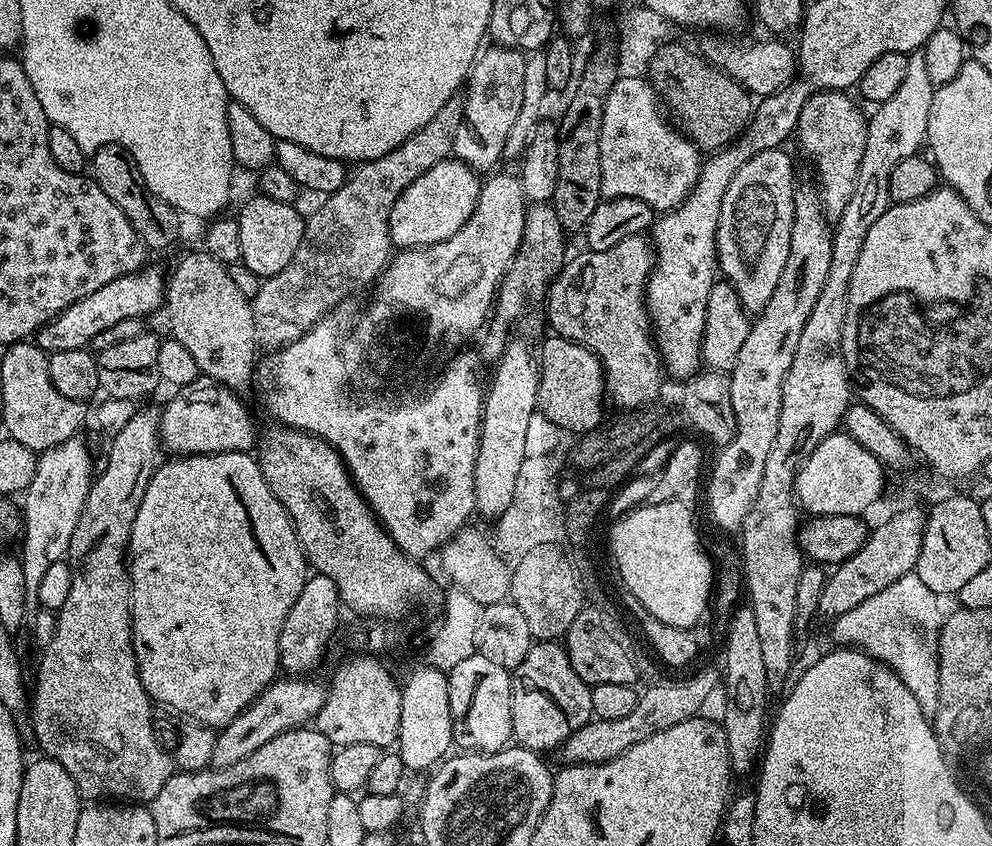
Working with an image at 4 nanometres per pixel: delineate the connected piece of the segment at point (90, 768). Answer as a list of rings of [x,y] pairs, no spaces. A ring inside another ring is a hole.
[[[137,407],[136,416],[126,422],[123,430],[118,430],[116,436],[111,437],[108,448],[108,461],[104,464],[104,469],[95,473],[92,481],[92,489],[86,498],[86,506],[82,510],[82,518],[78,518],[78,526],[74,526],[74,538],[70,538],[67,559],[72,560],[72,581],[68,584],[68,593],[64,596],[64,605],[58,608],[56,618],[56,629],[54,638],[39,653],[40,665],[36,668],[36,690],[30,694],[30,713],[32,712],[32,732],[36,735],[36,740],[40,743],[40,748],[45,757],[58,766],[64,767],[66,774],[74,778],[74,786],[79,790],[81,797],[88,802],[151,802],[166,786],[166,782],[174,774],[174,761],[167,747],[160,745],[160,740],[156,737],[156,728],[152,725],[152,708],[154,701],[148,696],[148,692],[142,686],[142,678],[138,674],[136,665],[136,655],[132,649],[132,581],[129,569],[126,567],[126,553],[128,551],[128,539],[134,526],[134,518],[138,514],[138,506],[142,502],[142,494],[146,494],[146,486],[150,482],[157,463],[156,450],[161,449],[160,443],[160,408]]]

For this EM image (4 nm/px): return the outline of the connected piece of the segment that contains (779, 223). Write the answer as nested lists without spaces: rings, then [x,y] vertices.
[[[778,147],[762,150],[762,154],[754,154],[754,158],[750,158],[750,162],[746,162],[742,166],[742,170],[738,170],[738,174],[734,174],[730,186],[726,186],[726,198],[722,198],[722,214],[718,218],[718,234],[716,235],[718,272],[730,286],[734,286],[740,299],[740,305],[749,314],[759,314],[766,306],[766,302],[770,302],[770,296],[774,294],[774,286],[778,286],[778,278],[782,278],[782,270],[786,270],[786,258],[790,258],[790,230],[794,226],[794,198],[798,192],[794,184],[792,188],[792,160],[784,151],[783,147]]]

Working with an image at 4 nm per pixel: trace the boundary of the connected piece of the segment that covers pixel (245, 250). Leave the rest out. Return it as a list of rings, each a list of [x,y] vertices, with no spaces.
[[[259,194],[253,196],[253,200],[246,201],[235,217],[238,222],[238,235],[242,241],[239,263],[250,266],[254,274],[267,278],[284,270],[290,258],[294,256],[303,236],[305,217],[300,216],[296,204],[274,202],[274,198]]]

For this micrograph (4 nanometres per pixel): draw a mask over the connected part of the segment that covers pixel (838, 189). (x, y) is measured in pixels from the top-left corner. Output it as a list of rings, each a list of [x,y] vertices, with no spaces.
[[[844,90],[813,92],[802,106],[794,133],[795,139],[800,139],[801,150],[816,167],[815,183],[818,185],[820,202],[828,214],[843,212],[846,202],[850,202],[854,182],[858,182],[858,166],[862,166],[862,153],[866,151],[868,121],[865,113],[860,113],[848,96],[851,95]]]

